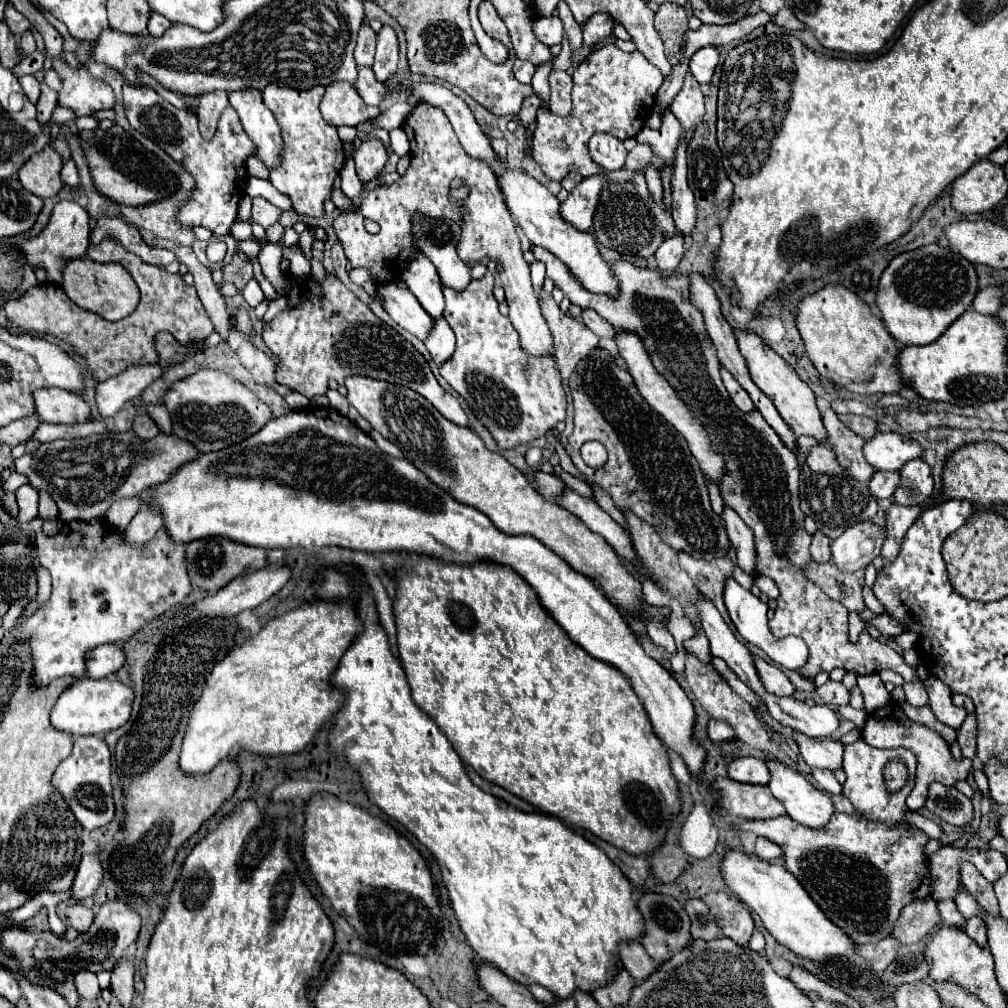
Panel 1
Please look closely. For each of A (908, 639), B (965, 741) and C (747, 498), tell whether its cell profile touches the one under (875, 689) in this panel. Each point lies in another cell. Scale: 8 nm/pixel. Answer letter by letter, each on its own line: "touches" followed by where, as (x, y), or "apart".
A: apart
B: apart
C: touches (868, 674)

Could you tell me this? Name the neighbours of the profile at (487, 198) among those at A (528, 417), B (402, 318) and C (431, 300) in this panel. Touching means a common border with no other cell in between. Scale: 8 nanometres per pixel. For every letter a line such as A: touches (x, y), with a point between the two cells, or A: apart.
A: touches (520, 341)
B: touches (387, 283)
C: touches (409, 264)

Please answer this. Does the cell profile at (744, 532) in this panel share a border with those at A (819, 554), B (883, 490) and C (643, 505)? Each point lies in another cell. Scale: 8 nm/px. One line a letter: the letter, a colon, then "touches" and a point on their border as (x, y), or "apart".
A: apart
B: apart
C: touches (725, 530)

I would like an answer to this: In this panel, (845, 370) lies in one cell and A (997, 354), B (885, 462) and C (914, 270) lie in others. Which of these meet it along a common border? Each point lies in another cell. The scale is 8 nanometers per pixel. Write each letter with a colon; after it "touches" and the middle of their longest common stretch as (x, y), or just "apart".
A: touches (897, 369)
B: apart
C: touches (889, 332)

